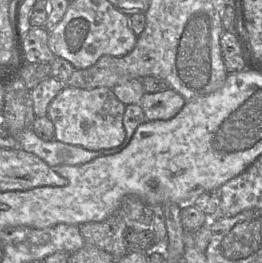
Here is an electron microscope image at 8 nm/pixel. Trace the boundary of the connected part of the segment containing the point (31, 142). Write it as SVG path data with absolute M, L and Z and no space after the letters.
M27 129L17 136L17 142L21 149L35 154L50 167L79 165L100 157L100 151L89 151L57 140L44 141L32 129Z

